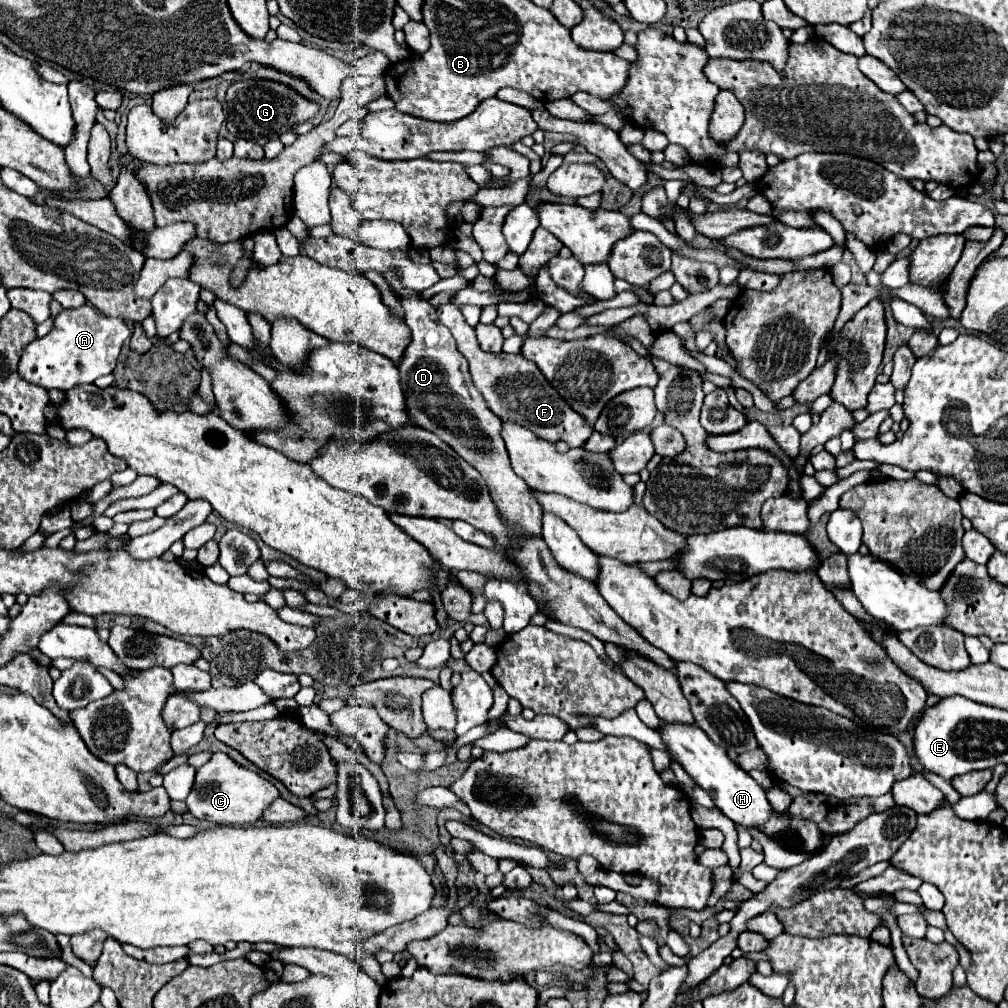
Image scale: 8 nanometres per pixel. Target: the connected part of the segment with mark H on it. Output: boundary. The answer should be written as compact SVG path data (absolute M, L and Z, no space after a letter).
M661 720L659 724L659 736L665 744L665 752L669 754L671 762L681 764L681 768L693 778L693 782L697 786L701 786L703 790L707 790L713 798L713 804L727 816L731 818L735 824L741 824L745 828L759 828L769 836L777 836L781 832L785 832L787 828L793 828L799 836L797 844L801 844L799 848L805 852L817 852L823 844L821 836L817 836L817 828L813 828L813 824L805 824L803 820L797 820L793 816L789 816L787 812L783 814L775 814L771 810L771 804L765 798L763 788L745 772L741 770L729 756L727 752L713 744L713 740L709 740L709 736L697 728L697 724L683 724L683 722L665 722Z

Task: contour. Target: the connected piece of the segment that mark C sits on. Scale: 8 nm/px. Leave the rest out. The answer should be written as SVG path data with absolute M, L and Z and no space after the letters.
M215 752L213 758L197 770L193 792L187 796L187 808L195 818L209 820L223 826L251 826L263 818L265 810L277 800L281 792L263 776L233 762L227 754Z

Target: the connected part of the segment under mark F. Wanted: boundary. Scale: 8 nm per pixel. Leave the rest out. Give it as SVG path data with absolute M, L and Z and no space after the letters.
M453 304L439 306L437 316L439 316L439 322L451 330L459 352L467 358L473 384L483 394L489 410L497 414L503 422L515 422L547 442L563 440L569 444L569 448L577 448L591 436L593 432L591 424L585 424L585 420L581 420L581 416L577 416L565 404L565 400L551 388L551 384L545 380L545 376L535 366L535 362L527 360L523 354L483 352L475 338L475 328L465 322L461 310Z

